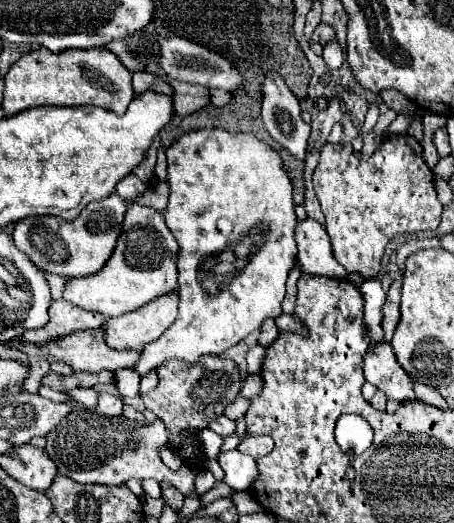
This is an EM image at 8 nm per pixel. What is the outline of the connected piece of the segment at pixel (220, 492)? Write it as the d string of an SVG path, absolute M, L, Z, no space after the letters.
M218 483L214 489L210 489L206 495L202 495L202 507L206 507L208 503L212 503L212 501L216 501L218 498L231 498L234 493L236 491L230 491L228 485Z

